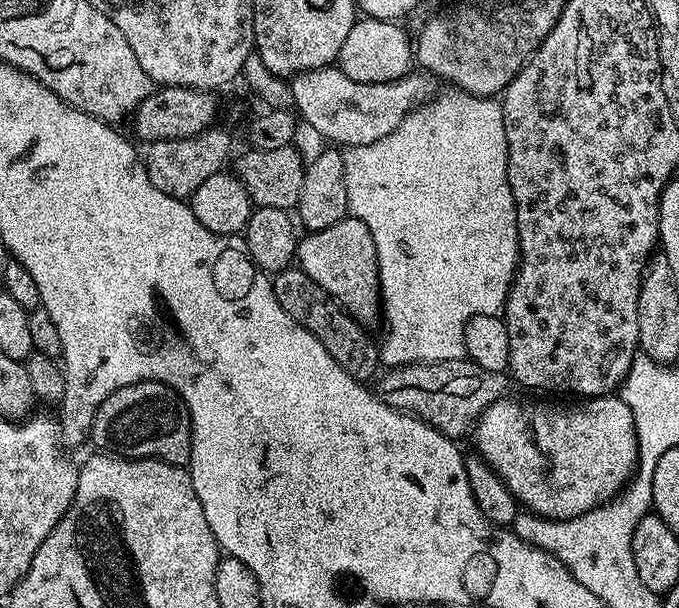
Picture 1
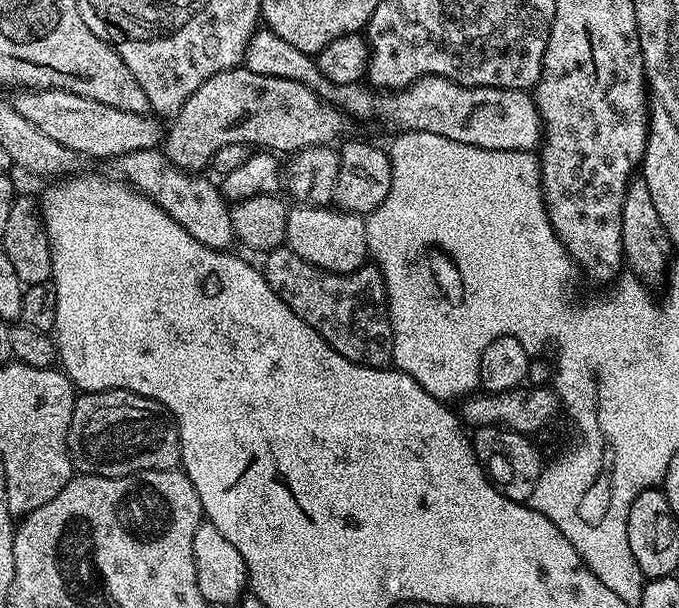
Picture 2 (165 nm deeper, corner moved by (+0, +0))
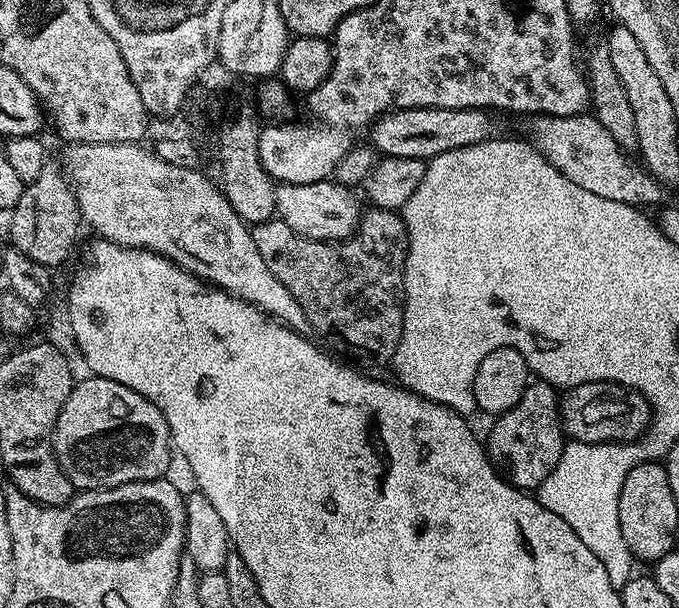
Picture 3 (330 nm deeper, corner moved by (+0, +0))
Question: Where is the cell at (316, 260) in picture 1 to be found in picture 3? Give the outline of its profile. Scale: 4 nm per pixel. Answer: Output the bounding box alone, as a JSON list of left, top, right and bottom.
[276,178,362,240]

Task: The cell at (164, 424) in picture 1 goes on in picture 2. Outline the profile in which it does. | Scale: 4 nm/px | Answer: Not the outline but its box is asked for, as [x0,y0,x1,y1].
[68,388,181,476]

